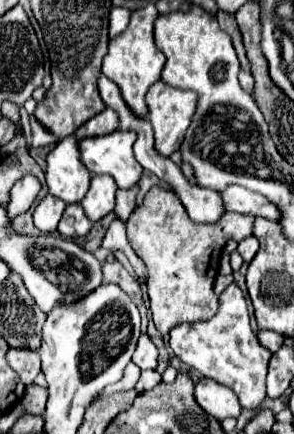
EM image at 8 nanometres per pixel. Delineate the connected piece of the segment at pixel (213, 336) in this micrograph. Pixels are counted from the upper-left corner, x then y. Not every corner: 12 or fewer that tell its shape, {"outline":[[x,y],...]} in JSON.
{"outline":[[242,290],[220,294],[212,320],[168,334],[174,354],[236,392],[266,398],[272,352],[250,328]]}

